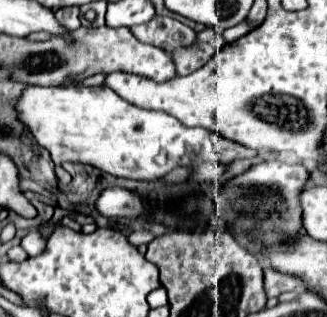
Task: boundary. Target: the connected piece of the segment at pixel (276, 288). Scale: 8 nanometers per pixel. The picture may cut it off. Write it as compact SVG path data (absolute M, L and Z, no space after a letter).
M265 267L263 275L265 275L263 279L265 279L267 297L279 297L285 291L303 291L303 281L293 275L279 273L273 267Z

